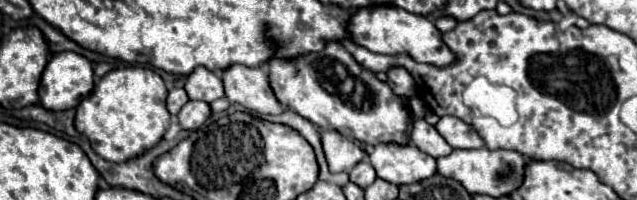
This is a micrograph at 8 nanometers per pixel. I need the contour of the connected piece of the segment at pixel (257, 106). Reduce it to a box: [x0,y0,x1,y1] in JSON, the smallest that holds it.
[222,66,288,114]

